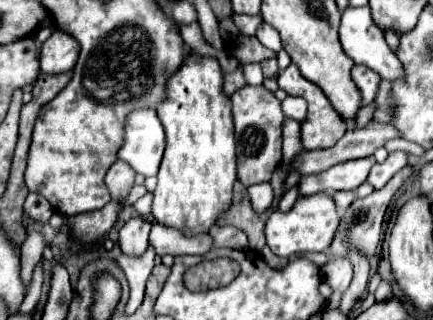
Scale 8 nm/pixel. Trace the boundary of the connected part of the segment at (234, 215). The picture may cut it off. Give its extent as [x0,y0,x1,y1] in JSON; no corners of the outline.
[219,181,265,251]

